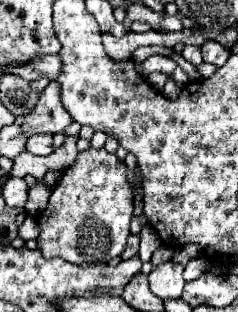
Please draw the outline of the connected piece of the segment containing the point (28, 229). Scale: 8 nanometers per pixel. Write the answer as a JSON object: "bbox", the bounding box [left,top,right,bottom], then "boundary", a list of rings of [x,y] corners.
{"bbox":[18,217,39,241],"boundary":[[[28,217],[19,227],[18,235],[25,241],[37,239],[39,236],[38,221]]]}

